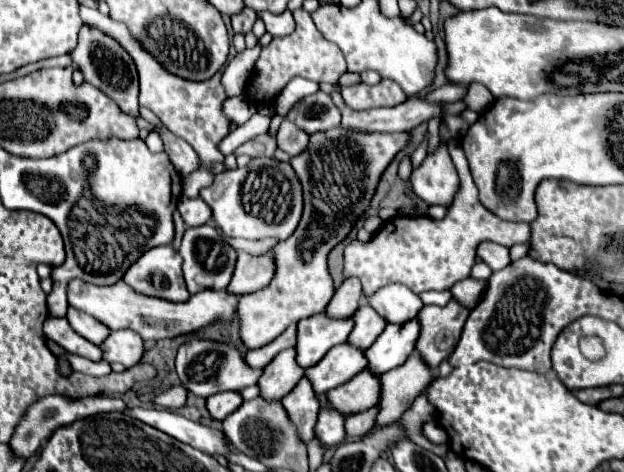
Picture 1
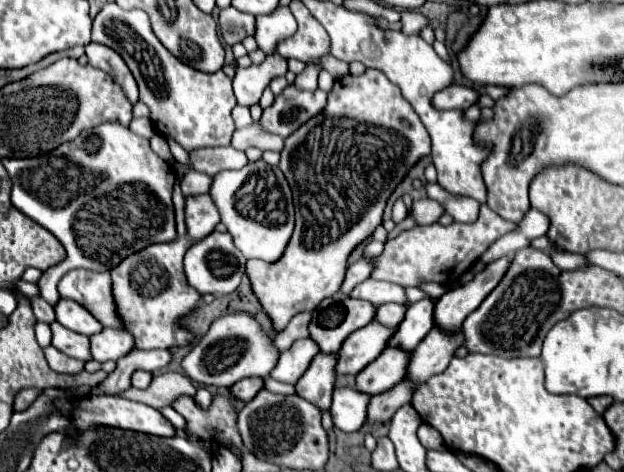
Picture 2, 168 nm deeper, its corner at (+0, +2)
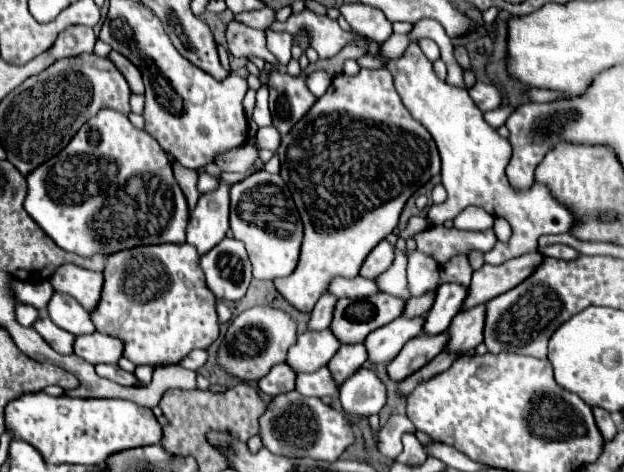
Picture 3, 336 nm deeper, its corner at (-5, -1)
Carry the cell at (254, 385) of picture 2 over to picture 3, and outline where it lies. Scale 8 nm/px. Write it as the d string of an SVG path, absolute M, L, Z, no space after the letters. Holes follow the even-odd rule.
M286 362L276 364L264 378L260 378L258 386L268 396L278 396L278 394L290 392L296 388L296 372Z

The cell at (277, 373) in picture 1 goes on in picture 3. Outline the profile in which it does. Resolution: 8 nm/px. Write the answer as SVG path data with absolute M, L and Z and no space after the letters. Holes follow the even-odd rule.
M326 330L326 332L310 332L298 336L298 342L288 352L288 364L300 374L300 372L316 372L318 368L326 366L330 358L338 352L340 344L338 338Z

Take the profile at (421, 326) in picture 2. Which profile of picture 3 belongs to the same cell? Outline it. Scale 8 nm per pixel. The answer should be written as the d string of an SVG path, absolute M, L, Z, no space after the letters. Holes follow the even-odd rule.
M442 284L438 288L432 310L426 314L424 332L426 334L444 332L450 326L450 320L462 310L466 294L468 294L468 288L462 288L460 284Z

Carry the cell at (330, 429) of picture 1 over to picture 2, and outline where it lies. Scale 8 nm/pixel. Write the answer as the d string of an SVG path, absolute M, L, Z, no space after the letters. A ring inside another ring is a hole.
M343 387L333 391L333 405L331 405L331 419L333 425L345 433L353 433L361 429L365 423L369 395L355 391L353 387Z

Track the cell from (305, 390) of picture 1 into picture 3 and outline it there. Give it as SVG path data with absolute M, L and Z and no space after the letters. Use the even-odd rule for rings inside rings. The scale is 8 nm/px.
M342 344L336 356L330 360L328 368L338 384L342 384L348 376L352 376L364 362L368 360L368 352L364 344Z

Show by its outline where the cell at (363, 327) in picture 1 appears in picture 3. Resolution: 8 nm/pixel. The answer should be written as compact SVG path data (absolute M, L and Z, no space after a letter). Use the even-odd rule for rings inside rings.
M430 290L418 298L410 298L406 302L406 310L404 310L404 316L408 318L414 318L414 316L426 316L426 312L432 308L434 304L434 296L436 296L436 290Z

